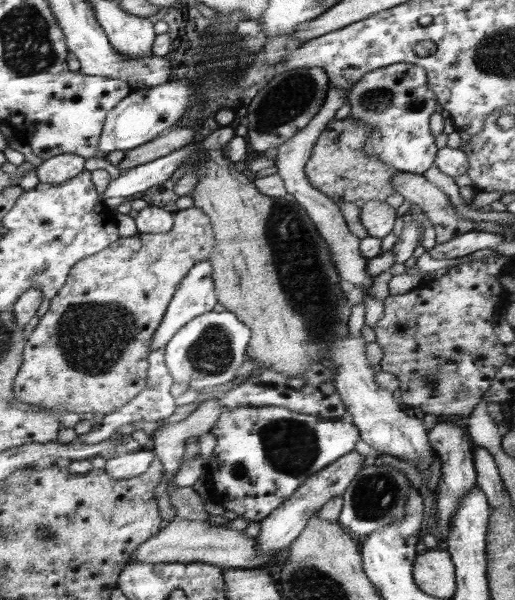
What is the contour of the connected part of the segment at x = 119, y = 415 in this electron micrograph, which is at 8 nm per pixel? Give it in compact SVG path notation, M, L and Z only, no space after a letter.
M152 349L150 355L148 355L148 372L146 389L140 392L134 399L131 399L127 405L120 407L113 413L108 413L101 423L100 430L94 432L90 430L84 435L78 435L78 442L88 445L94 445L100 442L104 442L115 433L114 429L119 428L127 424L142 424L144 422L158 422L159 420L165 420L169 418L176 411L175 398L170 394L170 388L173 385L173 379L165 365L164 361L164 349L158 349L154 351Z

